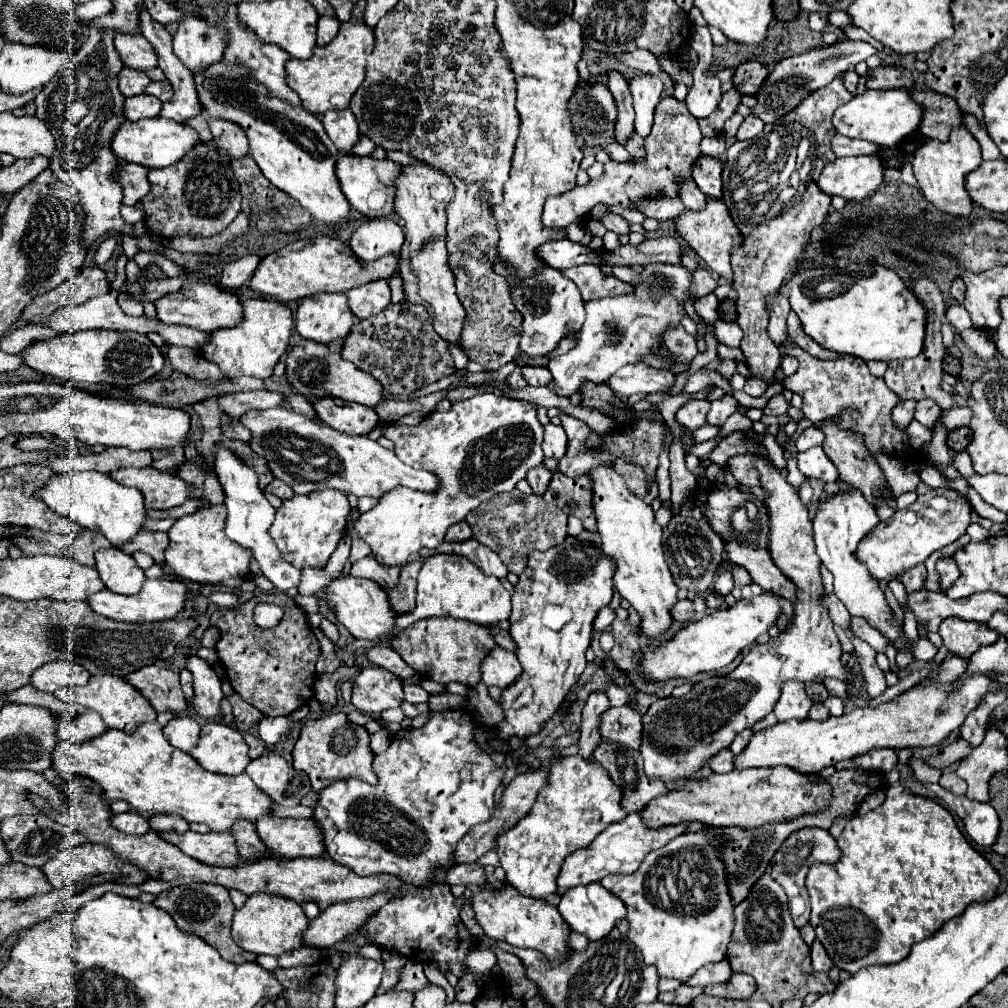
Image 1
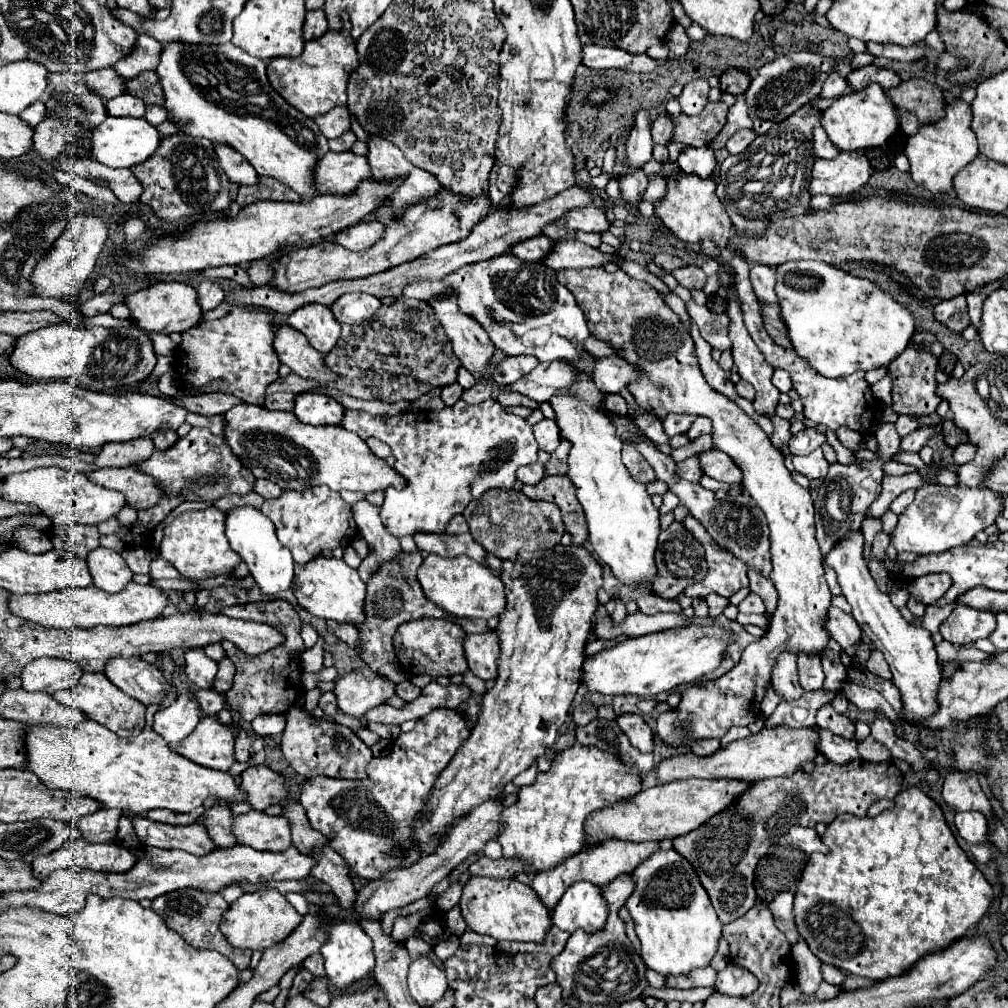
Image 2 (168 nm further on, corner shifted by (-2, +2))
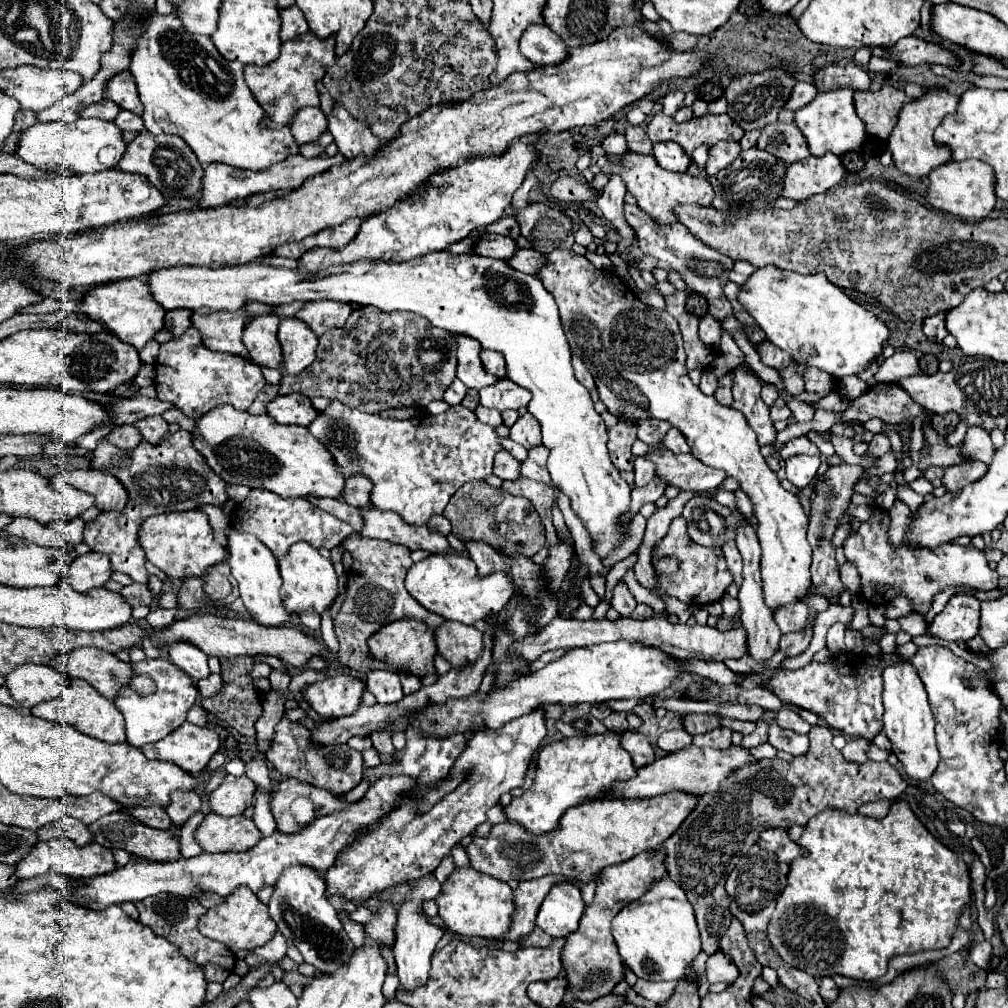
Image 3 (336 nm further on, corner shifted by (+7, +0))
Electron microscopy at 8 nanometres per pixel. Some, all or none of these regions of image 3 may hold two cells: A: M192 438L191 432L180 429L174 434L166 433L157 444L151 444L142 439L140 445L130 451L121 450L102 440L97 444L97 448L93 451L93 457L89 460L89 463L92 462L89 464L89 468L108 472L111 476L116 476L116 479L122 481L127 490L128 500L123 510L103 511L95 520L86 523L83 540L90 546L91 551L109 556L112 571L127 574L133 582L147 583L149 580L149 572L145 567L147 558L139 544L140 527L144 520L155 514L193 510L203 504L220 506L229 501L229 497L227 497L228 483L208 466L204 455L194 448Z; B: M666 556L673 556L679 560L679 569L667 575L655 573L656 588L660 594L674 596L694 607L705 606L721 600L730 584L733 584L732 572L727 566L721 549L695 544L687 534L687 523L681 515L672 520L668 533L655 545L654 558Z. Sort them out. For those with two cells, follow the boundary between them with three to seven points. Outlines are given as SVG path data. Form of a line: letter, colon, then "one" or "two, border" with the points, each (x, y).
A: one
B: one

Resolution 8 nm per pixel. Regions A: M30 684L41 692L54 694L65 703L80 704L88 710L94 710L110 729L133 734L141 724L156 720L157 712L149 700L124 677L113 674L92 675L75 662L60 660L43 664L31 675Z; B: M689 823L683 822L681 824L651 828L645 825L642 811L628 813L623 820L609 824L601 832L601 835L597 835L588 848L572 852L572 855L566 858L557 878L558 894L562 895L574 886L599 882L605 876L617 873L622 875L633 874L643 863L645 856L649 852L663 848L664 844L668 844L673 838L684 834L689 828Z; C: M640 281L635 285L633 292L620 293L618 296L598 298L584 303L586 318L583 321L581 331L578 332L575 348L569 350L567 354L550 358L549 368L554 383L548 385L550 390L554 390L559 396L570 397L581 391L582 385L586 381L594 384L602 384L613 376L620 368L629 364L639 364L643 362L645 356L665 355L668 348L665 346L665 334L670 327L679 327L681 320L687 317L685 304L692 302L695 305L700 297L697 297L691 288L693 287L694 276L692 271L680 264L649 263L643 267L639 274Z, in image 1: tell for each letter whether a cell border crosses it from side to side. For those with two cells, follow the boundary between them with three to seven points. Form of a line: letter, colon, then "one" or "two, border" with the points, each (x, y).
A: two, border (92, 675), (83, 685), (61, 687), (53, 693)
B: one
C: one

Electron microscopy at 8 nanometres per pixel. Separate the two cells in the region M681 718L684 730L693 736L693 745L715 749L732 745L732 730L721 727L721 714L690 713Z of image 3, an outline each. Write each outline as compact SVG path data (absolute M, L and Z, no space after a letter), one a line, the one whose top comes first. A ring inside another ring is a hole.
M690 713L681 717L684 730L691 736L712 732L716 728L721 728L721 721L724 718L721 714L715 713Z
M721 727L712 730L712 732L706 732L706 734L696 735L693 737L693 745L715 749L726 749L732 745L732 730Z

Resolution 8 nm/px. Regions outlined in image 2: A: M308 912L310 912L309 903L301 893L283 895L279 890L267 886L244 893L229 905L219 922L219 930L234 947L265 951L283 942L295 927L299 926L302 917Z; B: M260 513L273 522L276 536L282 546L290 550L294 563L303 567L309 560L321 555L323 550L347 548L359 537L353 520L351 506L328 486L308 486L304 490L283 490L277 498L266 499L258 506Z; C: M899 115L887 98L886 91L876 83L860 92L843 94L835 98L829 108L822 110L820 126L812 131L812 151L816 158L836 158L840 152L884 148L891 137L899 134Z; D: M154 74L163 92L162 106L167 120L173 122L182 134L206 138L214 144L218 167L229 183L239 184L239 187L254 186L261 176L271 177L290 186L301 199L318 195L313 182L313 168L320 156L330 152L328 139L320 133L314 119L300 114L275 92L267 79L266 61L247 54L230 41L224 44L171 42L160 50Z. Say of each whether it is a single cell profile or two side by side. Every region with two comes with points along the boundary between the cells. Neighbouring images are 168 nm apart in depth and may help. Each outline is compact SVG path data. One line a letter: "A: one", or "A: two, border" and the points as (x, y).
A: two, border (284, 895), (285, 900), (302, 916)
B: one
C: two, border (821, 125), (830, 143), (840, 151)
D: two, border (214, 145), (225, 144), (236, 149), (260, 176)

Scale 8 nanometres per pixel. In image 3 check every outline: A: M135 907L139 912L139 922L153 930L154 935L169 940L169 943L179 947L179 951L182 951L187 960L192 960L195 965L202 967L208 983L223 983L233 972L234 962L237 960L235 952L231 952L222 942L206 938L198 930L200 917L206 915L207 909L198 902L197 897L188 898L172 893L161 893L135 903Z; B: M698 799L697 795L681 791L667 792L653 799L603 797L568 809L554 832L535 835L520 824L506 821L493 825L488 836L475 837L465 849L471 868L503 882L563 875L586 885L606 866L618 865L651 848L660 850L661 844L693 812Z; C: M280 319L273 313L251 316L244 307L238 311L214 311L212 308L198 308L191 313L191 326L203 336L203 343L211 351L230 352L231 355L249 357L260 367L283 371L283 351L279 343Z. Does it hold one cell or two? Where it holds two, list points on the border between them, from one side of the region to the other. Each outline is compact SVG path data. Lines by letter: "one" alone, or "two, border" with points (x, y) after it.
A: one
B: one
C: two, border (252, 316), (246, 321), (242, 331), (242, 343), (249, 356)

